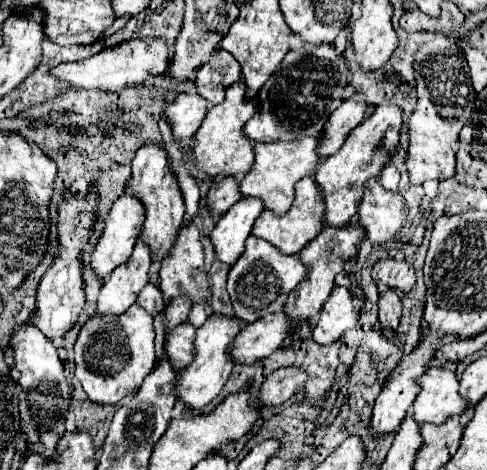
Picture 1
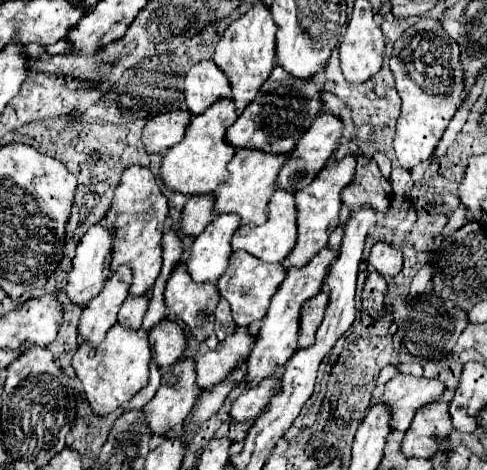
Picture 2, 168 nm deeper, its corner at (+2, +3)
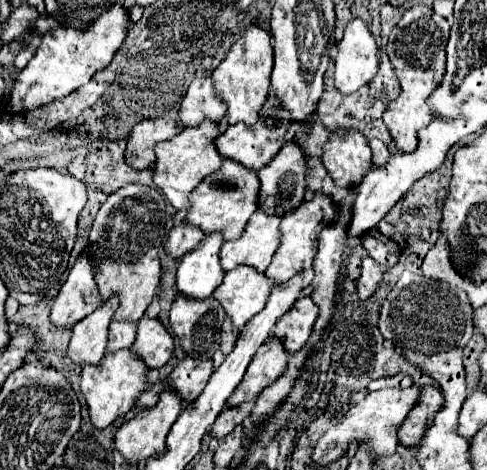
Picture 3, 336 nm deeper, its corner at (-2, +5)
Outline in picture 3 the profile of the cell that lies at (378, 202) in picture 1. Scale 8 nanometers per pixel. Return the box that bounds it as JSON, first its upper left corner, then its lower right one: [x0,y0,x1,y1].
[324,131,374,189]

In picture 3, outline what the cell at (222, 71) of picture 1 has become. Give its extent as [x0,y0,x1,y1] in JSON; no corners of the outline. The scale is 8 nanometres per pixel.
[180,77,226,127]

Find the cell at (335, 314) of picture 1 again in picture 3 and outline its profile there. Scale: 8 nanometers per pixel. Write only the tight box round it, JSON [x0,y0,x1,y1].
[274,295,318,353]

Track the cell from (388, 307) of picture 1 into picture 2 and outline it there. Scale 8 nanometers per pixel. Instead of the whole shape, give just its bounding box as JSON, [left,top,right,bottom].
[362,271,388,317]

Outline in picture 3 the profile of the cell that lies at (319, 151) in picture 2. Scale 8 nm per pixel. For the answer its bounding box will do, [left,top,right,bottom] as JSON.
[260,141,308,213]

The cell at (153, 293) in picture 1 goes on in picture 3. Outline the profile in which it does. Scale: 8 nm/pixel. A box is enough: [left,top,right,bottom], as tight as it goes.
[106,321,138,351]

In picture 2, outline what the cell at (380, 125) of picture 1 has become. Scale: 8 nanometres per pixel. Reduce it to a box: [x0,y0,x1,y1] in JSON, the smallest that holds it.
[282,155,356,269]

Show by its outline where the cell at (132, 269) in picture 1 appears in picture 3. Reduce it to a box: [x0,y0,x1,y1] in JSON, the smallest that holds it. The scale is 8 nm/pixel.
[68,295,120,365]

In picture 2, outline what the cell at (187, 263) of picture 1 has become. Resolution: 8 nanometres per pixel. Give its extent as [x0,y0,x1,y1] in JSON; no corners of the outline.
[164,263,220,343]

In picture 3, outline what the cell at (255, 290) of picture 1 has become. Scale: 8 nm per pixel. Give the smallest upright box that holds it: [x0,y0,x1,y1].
[214,267,276,329]

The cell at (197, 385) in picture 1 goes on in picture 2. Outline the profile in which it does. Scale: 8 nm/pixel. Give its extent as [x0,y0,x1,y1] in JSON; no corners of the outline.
[144,359,196,437]

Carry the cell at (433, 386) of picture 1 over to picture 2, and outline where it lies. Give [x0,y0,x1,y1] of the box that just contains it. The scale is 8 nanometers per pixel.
[372,375,446,431]

